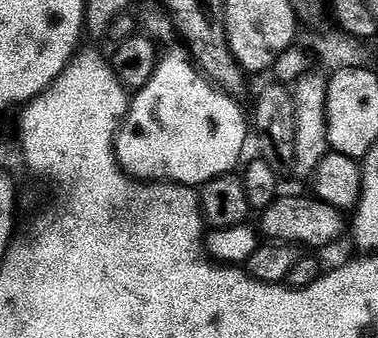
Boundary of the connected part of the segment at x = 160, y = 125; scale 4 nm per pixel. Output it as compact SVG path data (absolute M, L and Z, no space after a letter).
M184 52L181 53L171 54L156 66L153 80L149 83L151 104L145 105L145 125L129 125L129 157L117 158L122 171L142 183L206 185L211 179L232 174L236 170L233 168L242 164L245 140L251 137L247 113L233 102L236 100L230 94L210 83Z

